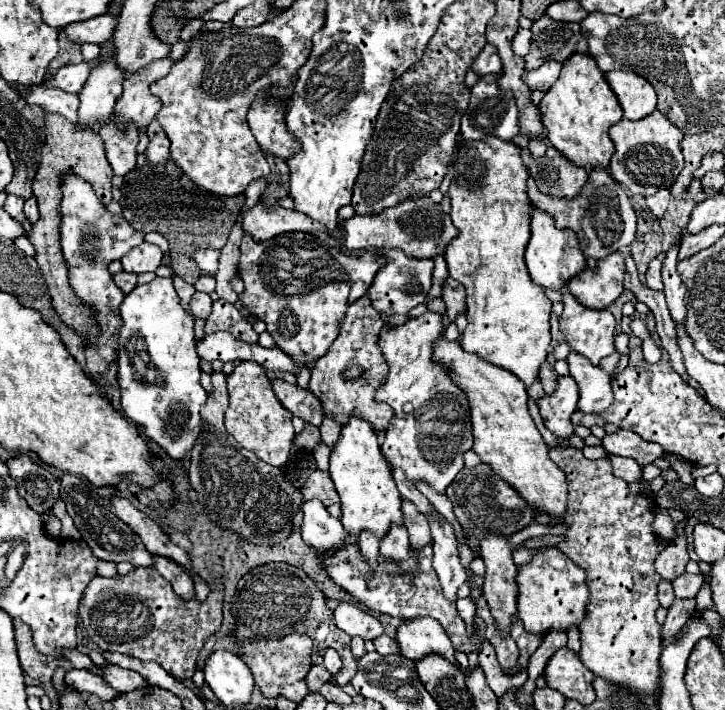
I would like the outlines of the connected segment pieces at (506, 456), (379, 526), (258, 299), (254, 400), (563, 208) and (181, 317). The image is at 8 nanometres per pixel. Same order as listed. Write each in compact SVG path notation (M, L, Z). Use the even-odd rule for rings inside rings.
M443 335L435 339L433 345L433 363L441 365L449 375L451 381L467 393L469 399L469 413L471 413L471 425L473 425L473 451L481 457L483 463L489 463L493 471L497 471L499 477L503 477L511 487L515 487L533 507L535 513L549 513L551 517L563 517L565 505L567 505L567 483L559 467L549 459L549 447L543 441L541 433L537 431L529 411L527 411L527 389L515 375L509 371L491 365L489 361L481 359L479 355L471 355L459 347L457 341L447 341Z
M353 417L341 427L339 441L331 449L329 475L341 497L341 511L343 511L341 523L349 535L359 537L363 529L369 529L381 539L391 523L403 523L401 495L395 487L385 457L381 455L377 433L365 419Z
M309 233L277 235L267 243L255 243L243 235L239 277L245 289L239 301L267 325L267 333L281 351L293 361L309 365L327 353L347 307L367 293L385 263L387 257L381 253L345 255ZM307 287L319 289L307 293Z
M239 363L233 373L227 377L229 407L225 411L225 429L227 433L245 449L253 451L259 459L273 467L283 467L291 455L295 431L291 425L293 415L283 411L283 405L277 401L271 381L267 379L263 367L257 363Z
M597 167L591 171L589 181L583 187L583 195L579 195L579 199L565 201L565 199L545 197L537 191L531 177L529 177L529 197L531 197L531 205L535 205L537 209L545 211L547 215L551 215L555 219L557 229L575 231L585 257L603 259L613 251L625 249L635 239L637 217L635 217L635 211L631 207L631 201L627 199L621 185L615 179L611 179L605 169Z
M161 277L137 285L125 295L119 311L123 327L117 341L117 383L123 411L173 459L187 461L201 431L199 409L207 399L199 385L201 367L193 339L193 319L181 307L173 281Z

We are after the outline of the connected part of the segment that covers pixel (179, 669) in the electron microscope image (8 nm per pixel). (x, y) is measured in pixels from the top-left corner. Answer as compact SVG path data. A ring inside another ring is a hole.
M135 567L127 575L111 579L97 575L91 579L79 603L79 615L89 639L101 651L115 651L143 661L155 661L175 679L191 679L205 639L211 637L223 621L221 599L221 579L215 581L205 603L199 603L197 599L183 603L181 599L175 599L175 593L157 569Z

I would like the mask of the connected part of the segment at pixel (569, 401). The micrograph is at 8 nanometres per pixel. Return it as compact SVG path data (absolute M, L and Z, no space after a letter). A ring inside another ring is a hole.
M569 375L557 377L557 389L551 395L545 395L537 401L543 423L553 435L565 439L575 433L569 421L571 413L577 409L577 401L579 401L577 383Z

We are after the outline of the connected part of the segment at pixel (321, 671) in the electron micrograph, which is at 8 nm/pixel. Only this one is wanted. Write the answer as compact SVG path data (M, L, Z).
M319 663L319 665L311 667L311 671L309 671L309 675L307 675L305 681L307 681L307 685L309 685L311 691L319 691L321 685L327 683L329 679L331 679L331 673L323 667L323 663Z

